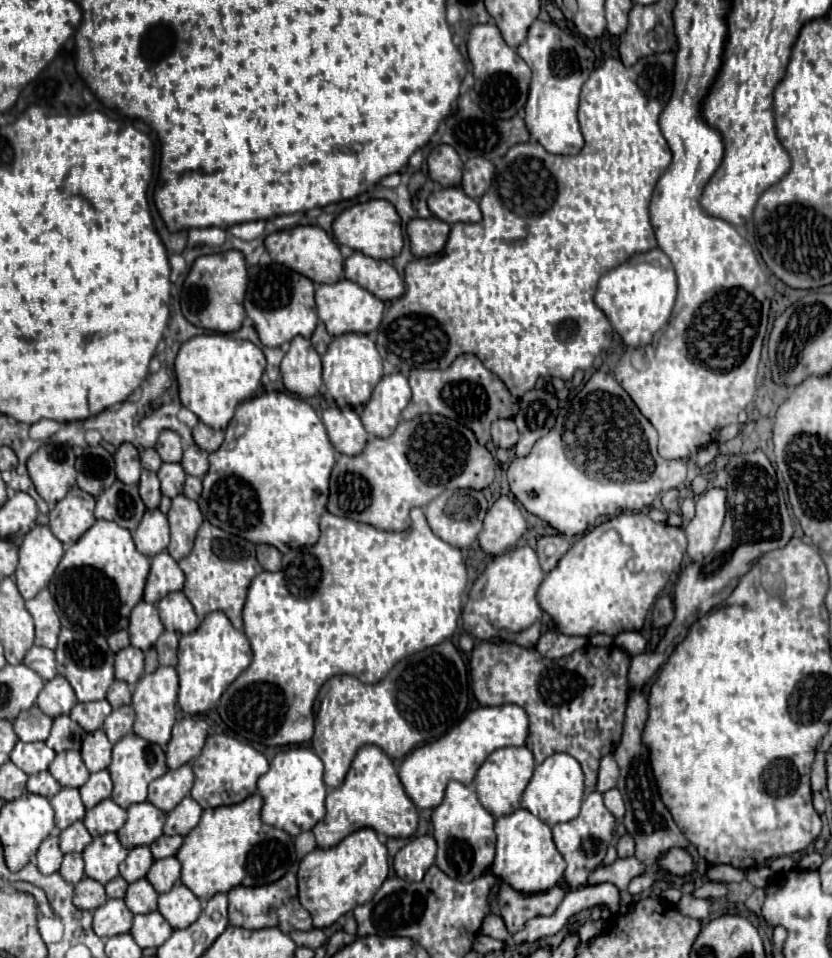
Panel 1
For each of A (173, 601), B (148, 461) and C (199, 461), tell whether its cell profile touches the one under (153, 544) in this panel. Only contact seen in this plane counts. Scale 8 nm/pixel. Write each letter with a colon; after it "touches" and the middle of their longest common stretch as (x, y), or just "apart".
A: apart
B: apart
C: apart

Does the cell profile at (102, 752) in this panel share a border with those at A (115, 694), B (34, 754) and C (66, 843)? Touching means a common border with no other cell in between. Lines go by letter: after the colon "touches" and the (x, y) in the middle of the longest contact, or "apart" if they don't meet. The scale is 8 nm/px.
A: apart
B: apart
C: apart

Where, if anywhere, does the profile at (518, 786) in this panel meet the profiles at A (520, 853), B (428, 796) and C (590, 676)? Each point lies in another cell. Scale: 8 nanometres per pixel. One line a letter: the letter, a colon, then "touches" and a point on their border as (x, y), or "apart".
A: touches (507, 813)
B: touches (490, 753)
C: touches (531, 753)

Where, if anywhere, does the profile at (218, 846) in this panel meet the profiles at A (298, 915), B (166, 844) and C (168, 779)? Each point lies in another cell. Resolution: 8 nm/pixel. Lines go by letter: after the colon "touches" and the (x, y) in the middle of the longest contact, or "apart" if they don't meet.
A: touches (262, 885)
B: touches (179, 846)
C: apart

